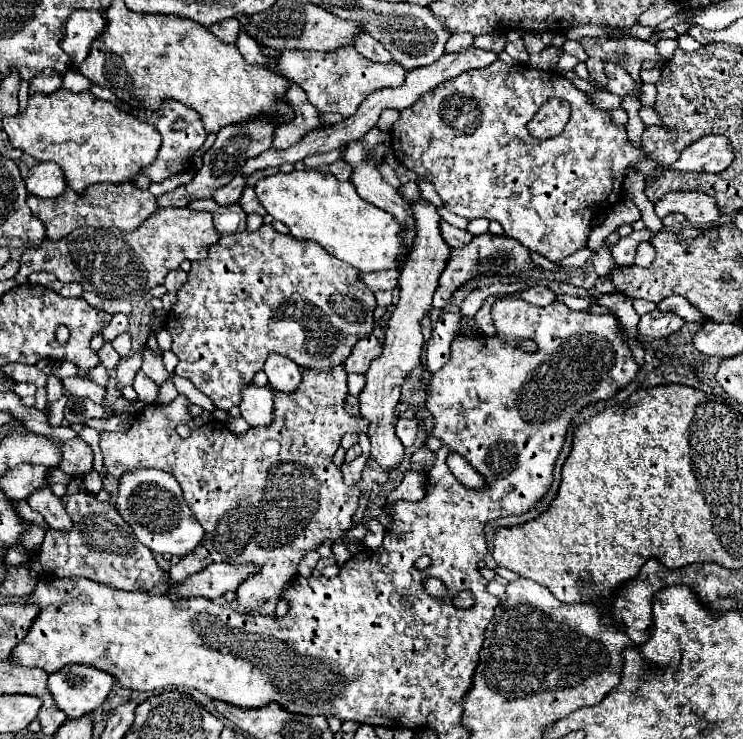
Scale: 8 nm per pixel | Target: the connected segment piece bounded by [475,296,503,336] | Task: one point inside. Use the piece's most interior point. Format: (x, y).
(483, 319)

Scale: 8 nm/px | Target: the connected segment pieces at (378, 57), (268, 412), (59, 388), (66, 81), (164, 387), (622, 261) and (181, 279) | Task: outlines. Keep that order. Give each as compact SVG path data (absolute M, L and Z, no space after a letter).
M369 34L357 36L353 46L355 46L355 50L357 50L359 54L363 54L363 56L365 56L367 60L371 60L371 62L381 62L381 64L393 62L393 56L391 56L373 36L369 36Z
M249 384L243 392L245 394L239 408L247 424L269 426L269 422L273 422L273 392L269 388L259 388L255 384Z
M49 374L49 380L47 380L47 405L45 408L46 413L49 412L49 406L51 403L55 401L55 398L59 398L63 394L63 384L61 384L61 380L57 378L57 376L53 376L53 374Z
M71 70L63 76L63 88L71 90L71 92L79 92L79 90L87 90L91 86L91 82L79 72L79 70Z
M174 373L170 374L170 378L168 378L160 387L159 395L155 401L156 404L169 404L171 401L173 401L177 395L178 392L173 384L173 378Z
M643 228L641 232L633 232L631 236L621 238L621 240L611 248L611 254L613 254L617 266L633 265L637 244L643 242L643 240L649 240L651 236L653 236L653 232L647 230L647 228Z
M177 268L177 270L173 270L173 272L167 274L167 278L165 278L165 288L167 288L167 292L177 294L179 288L181 288L185 282L187 282L187 272L183 272L181 268Z

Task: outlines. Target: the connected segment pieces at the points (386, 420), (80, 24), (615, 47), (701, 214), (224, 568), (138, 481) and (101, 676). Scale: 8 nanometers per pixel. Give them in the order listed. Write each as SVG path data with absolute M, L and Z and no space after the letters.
M419 198L417 204L411 206L413 218L415 218L415 242L411 246L411 252L407 256L407 262L401 268L401 278L399 278L399 304L395 306L395 312L389 320L389 328L385 334L385 344L383 344L383 354L371 362L367 370L367 384L363 388L363 394L359 394L359 410L361 416L371 422L369 426L369 440L371 440L371 458L375 458L383 468L397 468L397 464L403 458L403 444L399 442L395 434L395 404L399 402L401 396L401 386L409 372L419 366L421 350L423 350L423 334L421 334L421 318L429 312L431 308L431 298L437 290L437 280L445 268L445 262L449 260L451 248L447 242L441 238L439 222L441 216L437 214L437 208Z
M77 10L65 24L61 48L71 56L73 66L79 66L93 44L93 40L105 30L105 16L93 10Z
M581 38L581 44L587 52L587 56L597 56L601 60L611 60L623 66L633 80L641 82L639 70L643 60L661 60L657 54L657 48L645 40L639 38Z
M701 190L671 192L655 202L655 214L659 218L665 218L671 212L683 212L693 226L709 226L721 216L717 202Z
M227 562L211 564L199 574L189 576L181 586L177 586L177 594L183 594L183 598L203 596L213 600L223 596L225 592L235 592L237 586L253 574L257 574L257 566L253 564L243 564L243 566L235 566Z
M135 470L127 472L119 480L117 510L123 520L133 528L141 544L145 544L153 554L187 556L203 538L203 528L191 514L177 480L161 470Z
M63 666L49 674L49 690L67 718L81 718L97 710L113 686L113 676L93 666Z

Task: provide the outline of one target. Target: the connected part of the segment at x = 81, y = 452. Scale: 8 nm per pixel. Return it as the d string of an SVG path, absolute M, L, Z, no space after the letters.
M79 436L65 442L63 448L63 460L59 464L59 470L63 470L65 474L87 474L93 468L93 450L89 448L89 444L85 440L81 440Z

